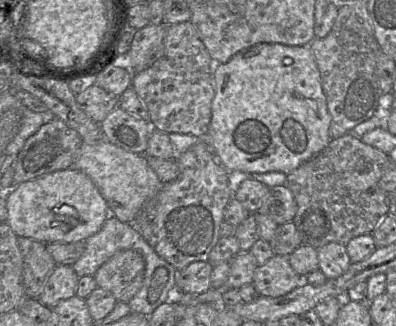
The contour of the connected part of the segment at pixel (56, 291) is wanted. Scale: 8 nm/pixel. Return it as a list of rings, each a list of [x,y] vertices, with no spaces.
[[[56,265],[48,277],[39,301],[49,308],[76,295],[79,277],[71,265]]]

